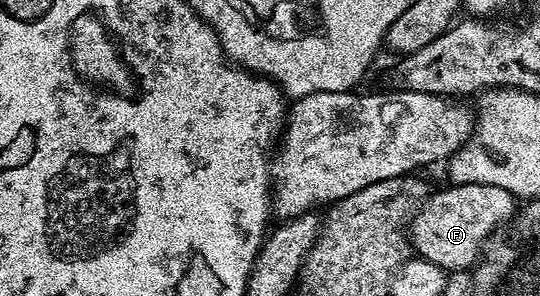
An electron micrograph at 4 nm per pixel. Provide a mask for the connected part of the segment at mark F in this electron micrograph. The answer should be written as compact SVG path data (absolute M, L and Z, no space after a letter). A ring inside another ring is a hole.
M455 185L430 192L411 217L411 245L416 256L435 263L446 271L472 270L489 236L498 232L515 212L515 198L503 187L490 185Z

